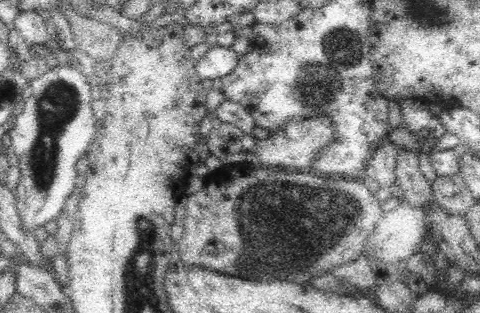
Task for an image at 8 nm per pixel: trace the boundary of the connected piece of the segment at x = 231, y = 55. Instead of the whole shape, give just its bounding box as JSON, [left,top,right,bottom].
[195,45,239,80]

